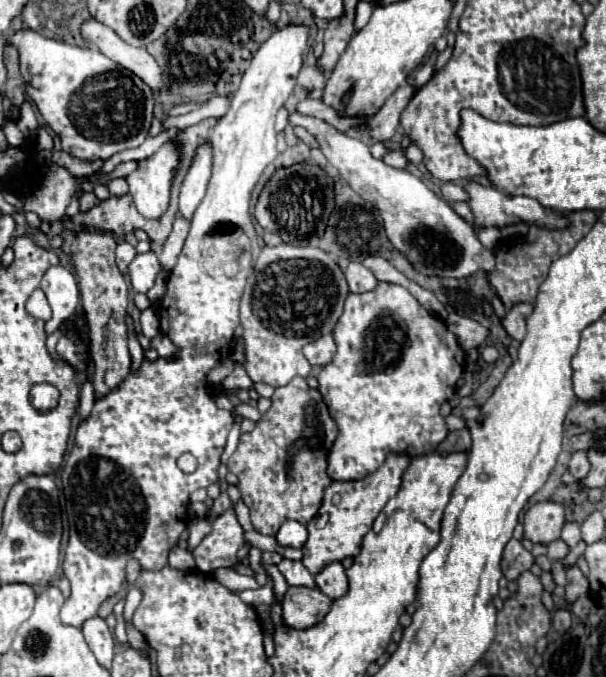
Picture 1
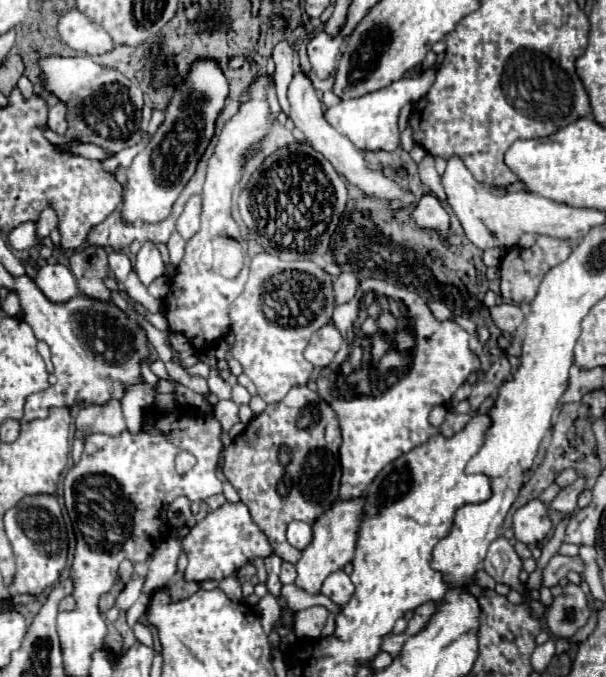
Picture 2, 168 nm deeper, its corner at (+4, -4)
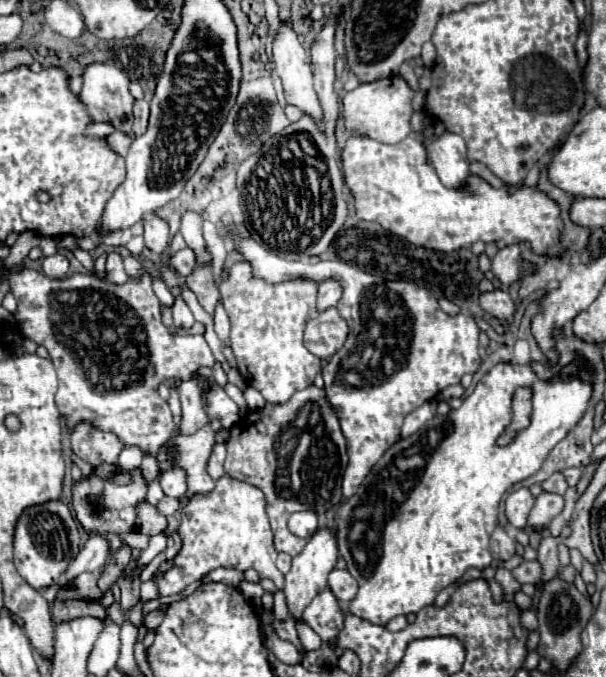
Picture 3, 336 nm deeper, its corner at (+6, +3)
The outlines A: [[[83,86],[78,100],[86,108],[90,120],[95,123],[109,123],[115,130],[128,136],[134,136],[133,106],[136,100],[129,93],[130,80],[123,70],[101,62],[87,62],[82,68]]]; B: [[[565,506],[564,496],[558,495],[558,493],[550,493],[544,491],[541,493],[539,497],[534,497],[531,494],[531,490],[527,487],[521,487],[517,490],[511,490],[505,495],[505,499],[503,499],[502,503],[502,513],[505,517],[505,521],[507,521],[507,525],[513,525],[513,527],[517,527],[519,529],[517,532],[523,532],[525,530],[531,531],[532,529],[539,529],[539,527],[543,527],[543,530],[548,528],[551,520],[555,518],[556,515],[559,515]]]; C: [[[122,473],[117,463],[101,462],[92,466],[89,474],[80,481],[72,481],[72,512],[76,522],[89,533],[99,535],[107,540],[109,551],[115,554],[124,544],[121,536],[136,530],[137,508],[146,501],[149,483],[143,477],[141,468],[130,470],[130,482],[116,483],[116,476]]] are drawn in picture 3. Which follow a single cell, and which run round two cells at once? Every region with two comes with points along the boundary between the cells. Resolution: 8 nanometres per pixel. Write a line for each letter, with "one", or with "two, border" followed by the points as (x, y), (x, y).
A: one
B: two, border (536, 498), (528, 515), (527, 529)
C: one

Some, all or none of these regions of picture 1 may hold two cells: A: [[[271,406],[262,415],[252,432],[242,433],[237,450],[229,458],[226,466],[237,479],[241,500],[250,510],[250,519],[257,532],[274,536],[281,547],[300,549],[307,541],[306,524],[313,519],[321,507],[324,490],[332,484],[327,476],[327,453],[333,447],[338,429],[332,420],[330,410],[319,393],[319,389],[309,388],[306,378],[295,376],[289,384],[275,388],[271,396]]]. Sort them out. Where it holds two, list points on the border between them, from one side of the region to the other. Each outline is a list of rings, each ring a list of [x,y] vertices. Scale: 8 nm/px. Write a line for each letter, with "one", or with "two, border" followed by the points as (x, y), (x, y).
A: two, border (305, 525), (294, 519), (287, 519), (276, 530), (274, 535)

